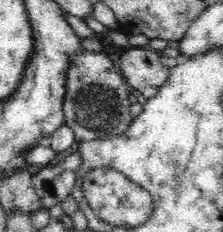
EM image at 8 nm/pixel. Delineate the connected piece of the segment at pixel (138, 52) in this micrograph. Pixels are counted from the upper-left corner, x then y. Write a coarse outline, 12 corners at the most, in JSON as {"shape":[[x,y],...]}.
{"shape":[[128,47],[119,68],[135,93],[161,87],[170,68],[149,47]]}

